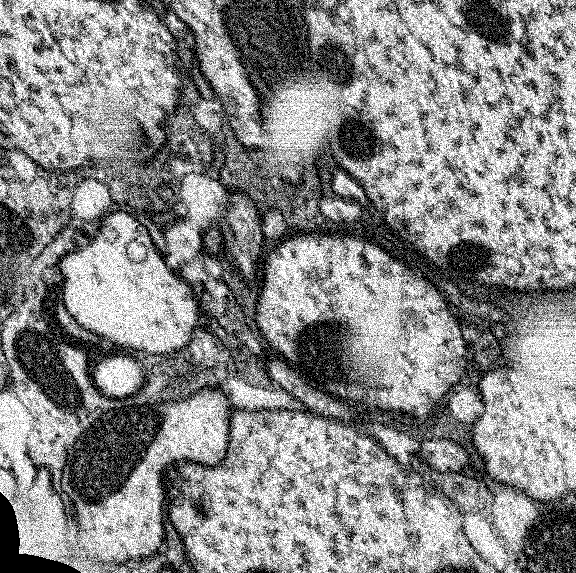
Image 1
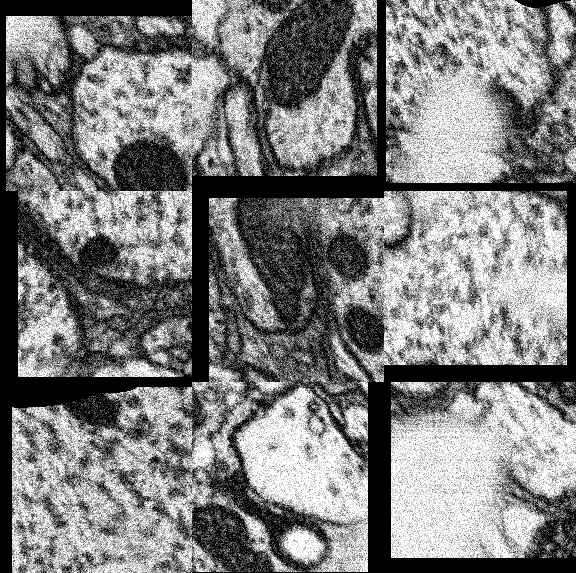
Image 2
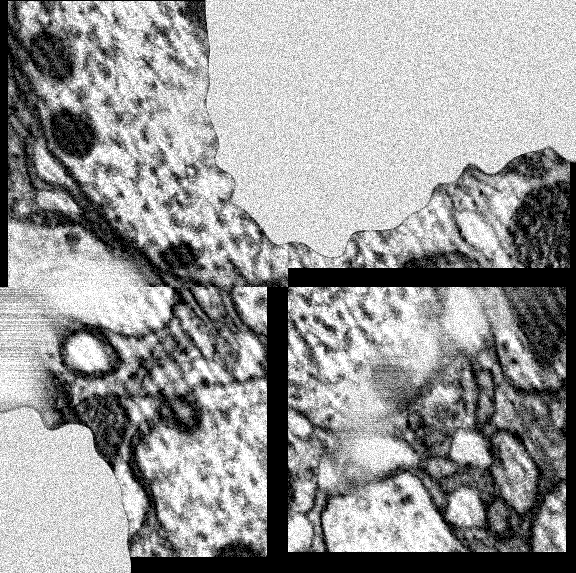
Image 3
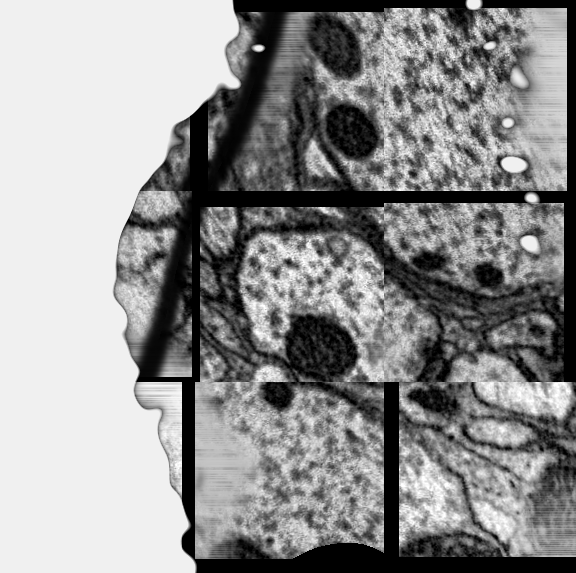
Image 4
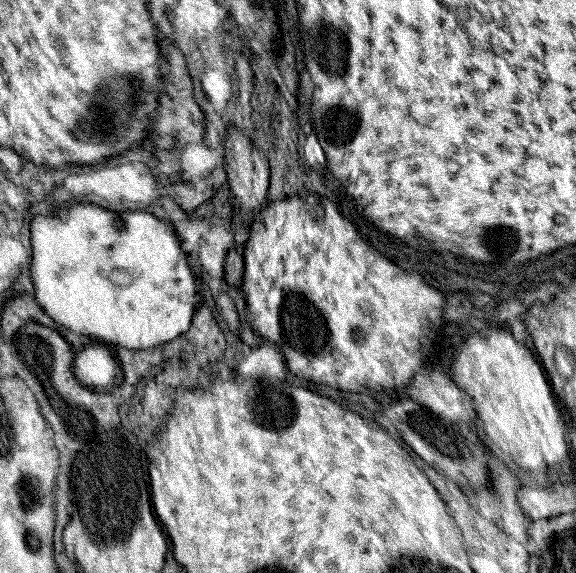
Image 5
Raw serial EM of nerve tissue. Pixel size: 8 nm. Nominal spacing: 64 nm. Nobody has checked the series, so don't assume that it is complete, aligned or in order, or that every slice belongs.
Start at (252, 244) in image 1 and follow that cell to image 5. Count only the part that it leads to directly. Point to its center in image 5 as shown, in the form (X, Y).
(249, 175)

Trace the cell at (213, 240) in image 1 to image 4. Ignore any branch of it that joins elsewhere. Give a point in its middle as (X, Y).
(205, 273)

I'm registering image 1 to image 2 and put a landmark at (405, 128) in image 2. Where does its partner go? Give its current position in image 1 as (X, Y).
(15, 147)

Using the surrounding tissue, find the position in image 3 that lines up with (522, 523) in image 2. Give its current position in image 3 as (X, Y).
(505, 206)

